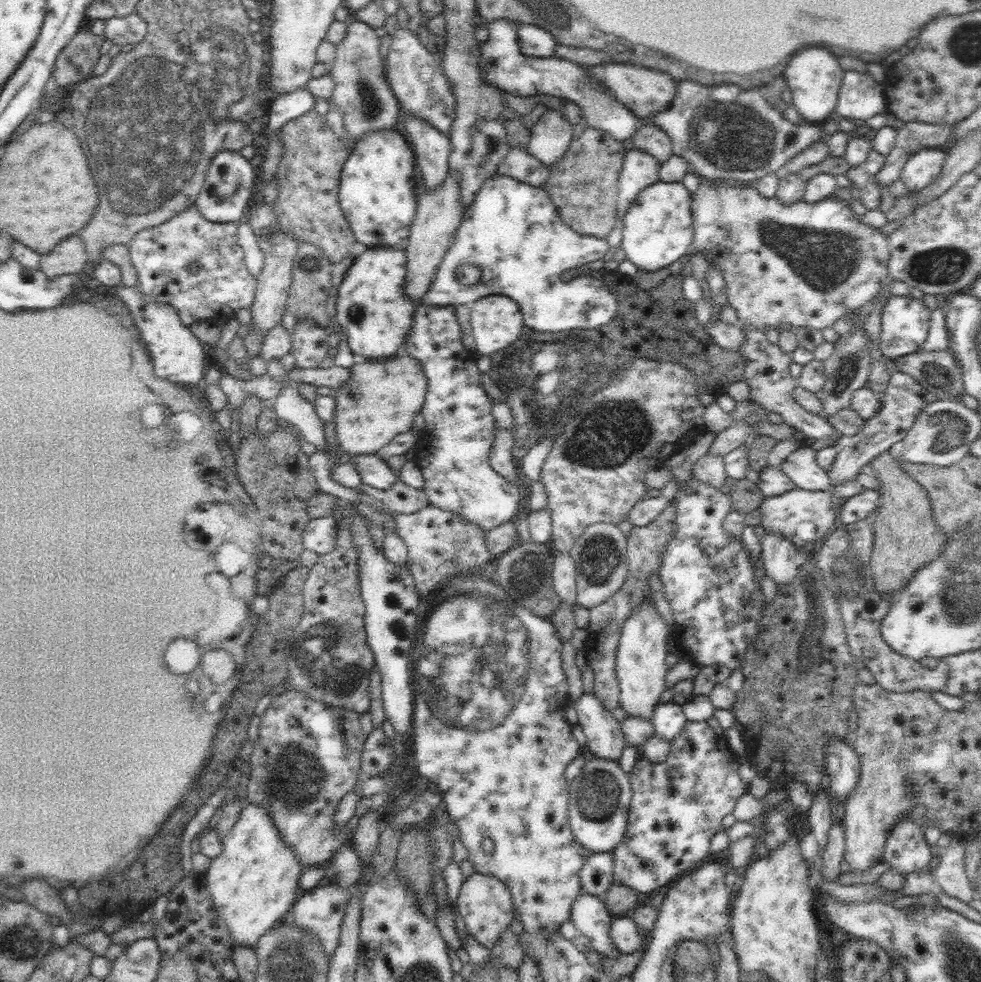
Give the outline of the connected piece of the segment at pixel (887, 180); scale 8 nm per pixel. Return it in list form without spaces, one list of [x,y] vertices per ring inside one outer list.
[[[920,121],[904,123],[897,130],[895,145],[890,154],[885,157],[882,168],[875,174],[880,187],[890,186],[901,178],[901,172],[906,161],[917,151],[924,147],[942,146],[957,124],[934,124]]]

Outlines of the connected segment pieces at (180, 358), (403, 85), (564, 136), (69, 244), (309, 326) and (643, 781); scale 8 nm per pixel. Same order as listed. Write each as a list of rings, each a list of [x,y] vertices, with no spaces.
[[[123,283],[116,286],[116,294],[128,308],[133,323],[137,326],[139,338],[144,341],[150,353],[154,374],[158,378],[191,387],[203,384],[206,373],[204,344],[194,336],[190,327],[183,324],[175,306],[165,302],[152,302],[137,286],[130,287]]]
[[[396,26],[396,32],[392,36],[392,44],[387,58],[384,59],[384,64],[387,81],[402,109],[429,122],[442,134],[449,134],[455,115],[456,97],[449,78],[444,75],[440,60],[439,54],[430,52],[413,32]]]
[[[549,108],[537,120],[531,130],[527,151],[547,167],[556,164],[573,141],[571,122],[564,114]]]
[[[77,233],[70,238],[62,240],[48,256],[41,258],[41,268],[48,278],[60,276],[60,274],[88,273],[89,256],[82,237]]]
[[[296,318],[296,321],[296,328],[291,334],[291,353],[295,358],[295,366],[320,366],[329,350],[329,336],[325,328],[311,318]]]
[[[687,721],[680,734],[670,741],[670,755],[665,762],[652,763],[640,758],[630,772],[631,804],[628,825],[621,843],[612,850],[613,883],[620,883],[638,893],[653,893],[678,874],[700,867],[710,850],[712,837],[723,831],[724,816],[733,813],[742,794],[749,793],[749,784],[740,776],[740,761],[730,751],[723,734],[716,734],[706,721]]]

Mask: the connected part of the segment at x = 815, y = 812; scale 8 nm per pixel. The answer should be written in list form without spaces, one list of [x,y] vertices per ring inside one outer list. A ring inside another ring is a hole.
[[[822,786],[820,792],[814,795],[812,808],[810,808],[808,812],[810,832],[815,836],[818,842],[818,856],[822,856],[823,854],[823,850],[828,842],[830,828],[833,824],[830,802],[831,801],[828,800],[828,796],[826,796],[826,792],[824,792]]]

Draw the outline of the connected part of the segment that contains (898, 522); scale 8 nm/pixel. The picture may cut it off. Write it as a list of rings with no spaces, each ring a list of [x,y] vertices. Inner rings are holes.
[[[880,453],[869,462],[867,470],[882,486],[880,505],[876,509],[878,516],[873,525],[875,533],[870,572],[878,592],[892,592],[892,596],[896,597],[899,591],[909,585],[916,572],[939,558],[948,538],[940,531],[933,517],[927,490],[900,466],[891,453]]]

